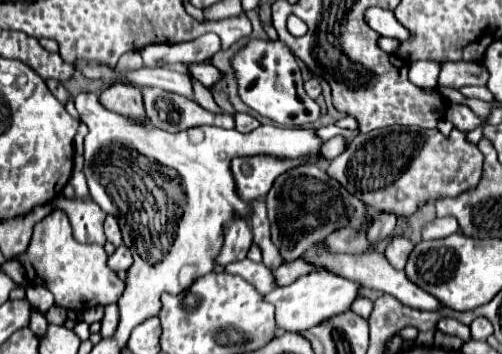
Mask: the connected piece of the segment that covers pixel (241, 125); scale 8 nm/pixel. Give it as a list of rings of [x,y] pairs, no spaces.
[[[236,113],[234,117],[236,117],[236,129],[242,131],[242,133],[248,133],[248,131],[252,131],[252,129],[256,129],[256,127],[260,125],[260,123],[258,123],[254,117],[250,117],[248,113]]]

